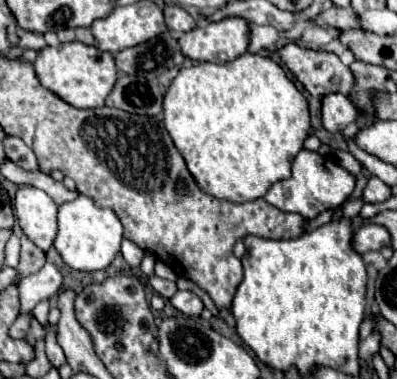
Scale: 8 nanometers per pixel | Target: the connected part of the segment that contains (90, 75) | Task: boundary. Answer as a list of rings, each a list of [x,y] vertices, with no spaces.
[[[79,41],[73,43],[59,43],[57,47],[45,47],[37,53],[33,63],[37,79],[43,87],[53,91],[57,97],[67,101],[77,109],[93,109],[103,107],[105,97],[111,93],[117,81],[117,69],[111,53],[99,51],[97,47],[83,45]]]

